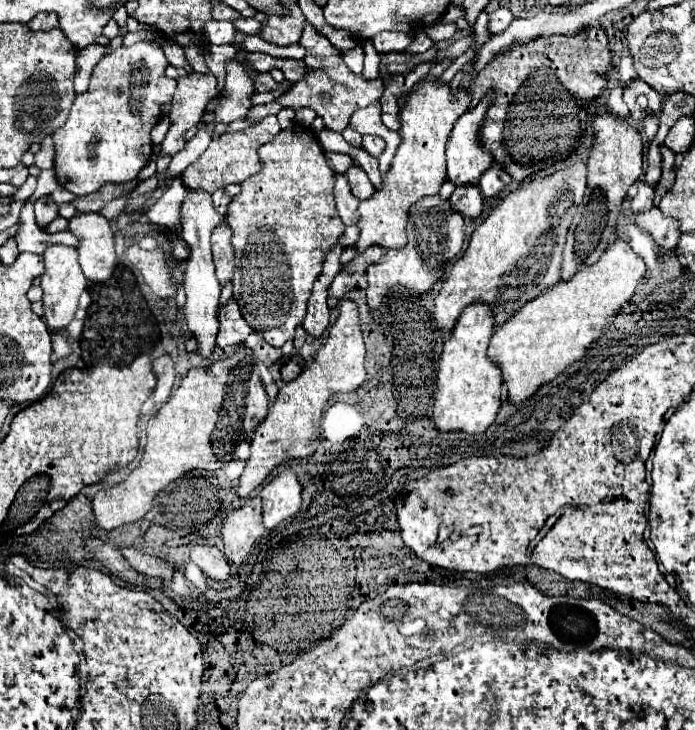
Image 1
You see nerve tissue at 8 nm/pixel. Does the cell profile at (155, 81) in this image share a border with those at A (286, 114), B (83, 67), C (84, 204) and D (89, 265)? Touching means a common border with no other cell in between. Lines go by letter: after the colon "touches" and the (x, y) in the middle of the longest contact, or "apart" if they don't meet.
A: apart
B: touches (90, 76)
C: touches (105, 184)
D: apart

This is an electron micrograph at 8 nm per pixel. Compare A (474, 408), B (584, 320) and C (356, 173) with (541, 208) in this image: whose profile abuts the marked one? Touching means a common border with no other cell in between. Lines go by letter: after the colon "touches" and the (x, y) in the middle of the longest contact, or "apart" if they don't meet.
A: touches (463, 310)
B: touches (540, 294)
C: apart

